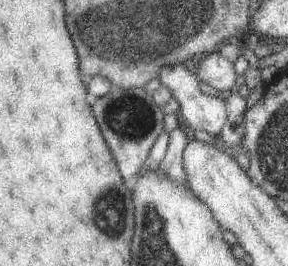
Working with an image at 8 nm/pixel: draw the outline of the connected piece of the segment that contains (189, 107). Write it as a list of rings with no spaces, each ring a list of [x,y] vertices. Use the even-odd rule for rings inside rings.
[[[183,63],[163,65],[156,74],[157,82],[165,87],[170,93],[172,98],[178,102],[178,109],[176,113],[179,113],[179,120],[183,119],[183,124],[191,126],[196,131],[197,136],[201,136],[205,139],[210,139],[216,136],[220,132],[220,128],[226,121],[226,108],[224,100],[219,97],[212,97],[205,95],[199,91],[197,87],[197,77],[195,73],[189,71]]]

